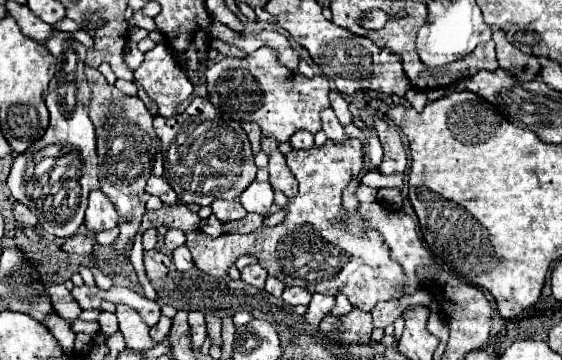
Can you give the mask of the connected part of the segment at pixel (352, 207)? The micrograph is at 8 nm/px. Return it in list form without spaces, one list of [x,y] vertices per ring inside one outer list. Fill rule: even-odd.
[[[351,180],[351,184],[345,188],[345,192],[342,194],[343,208],[345,208],[347,212],[355,212],[359,205],[355,196],[355,188],[357,188],[357,186],[359,186],[359,182],[357,182],[357,180]]]

